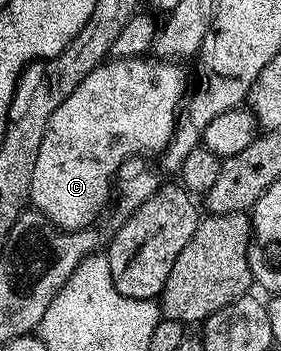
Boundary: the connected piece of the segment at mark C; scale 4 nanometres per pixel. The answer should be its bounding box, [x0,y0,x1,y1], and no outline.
[30,56,187,230]

